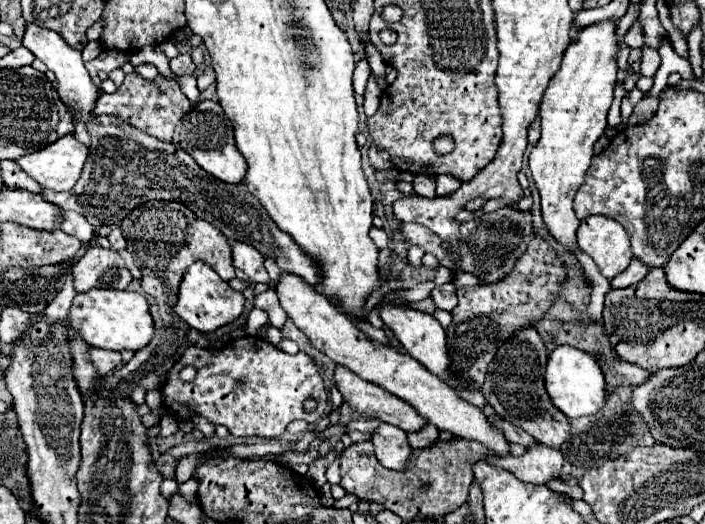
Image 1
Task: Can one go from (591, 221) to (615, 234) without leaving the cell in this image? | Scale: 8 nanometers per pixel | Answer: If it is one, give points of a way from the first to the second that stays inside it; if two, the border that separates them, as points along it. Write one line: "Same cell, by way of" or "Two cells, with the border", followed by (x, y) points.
Same cell, by way of (617, 231)

